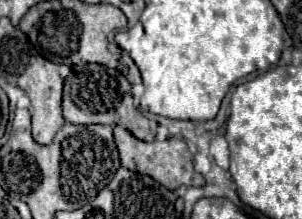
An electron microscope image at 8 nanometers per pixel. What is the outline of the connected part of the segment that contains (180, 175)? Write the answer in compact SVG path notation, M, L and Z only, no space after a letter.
M116 125L114 127L114 141L116 141L118 153L120 153L122 167L126 167L130 171L136 171L136 173L142 173L142 175L148 175L148 177L154 177L154 181L158 181L160 185L164 185L170 191L178 189L180 185L186 185L186 187L204 185L202 175L196 173L194 167L192 167L192 153L190 153L190 149L188 149L184 139L172 139L170 137L166 141L146 143L146 141L136 139L130 131L126 131L120 125Z

